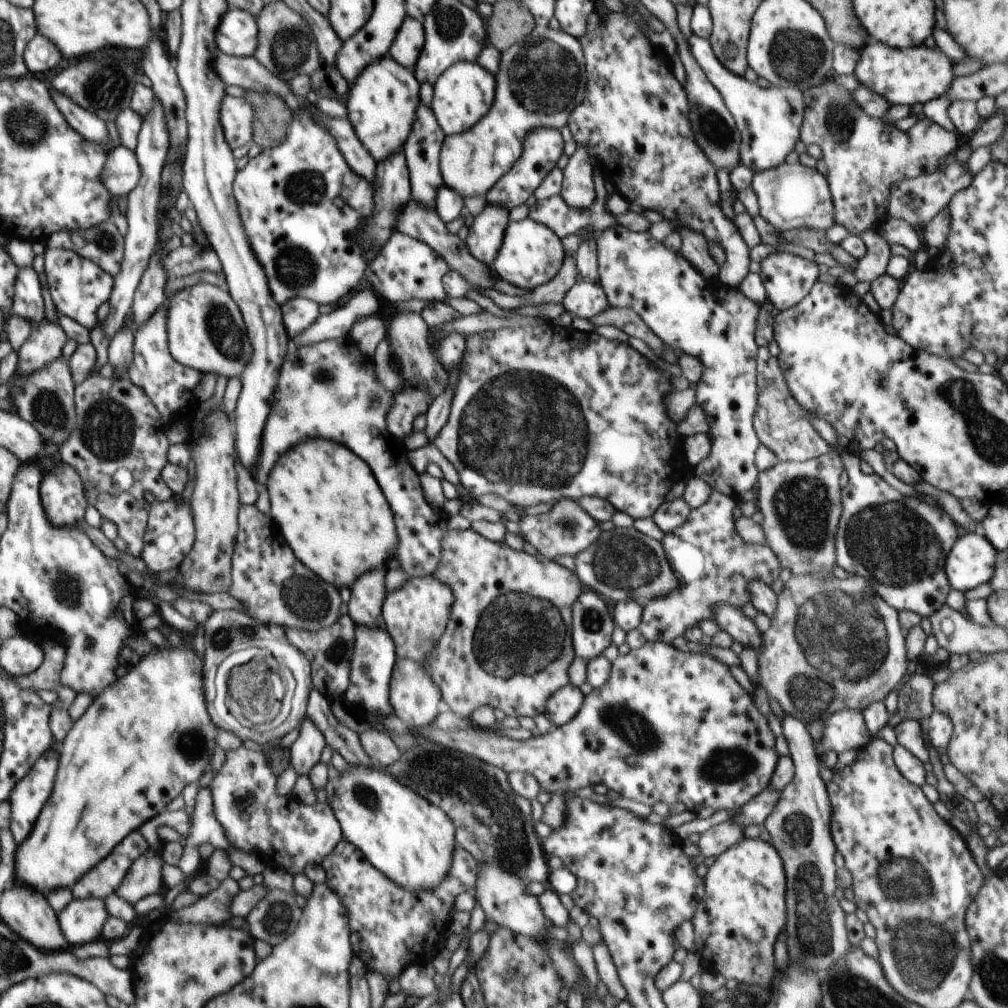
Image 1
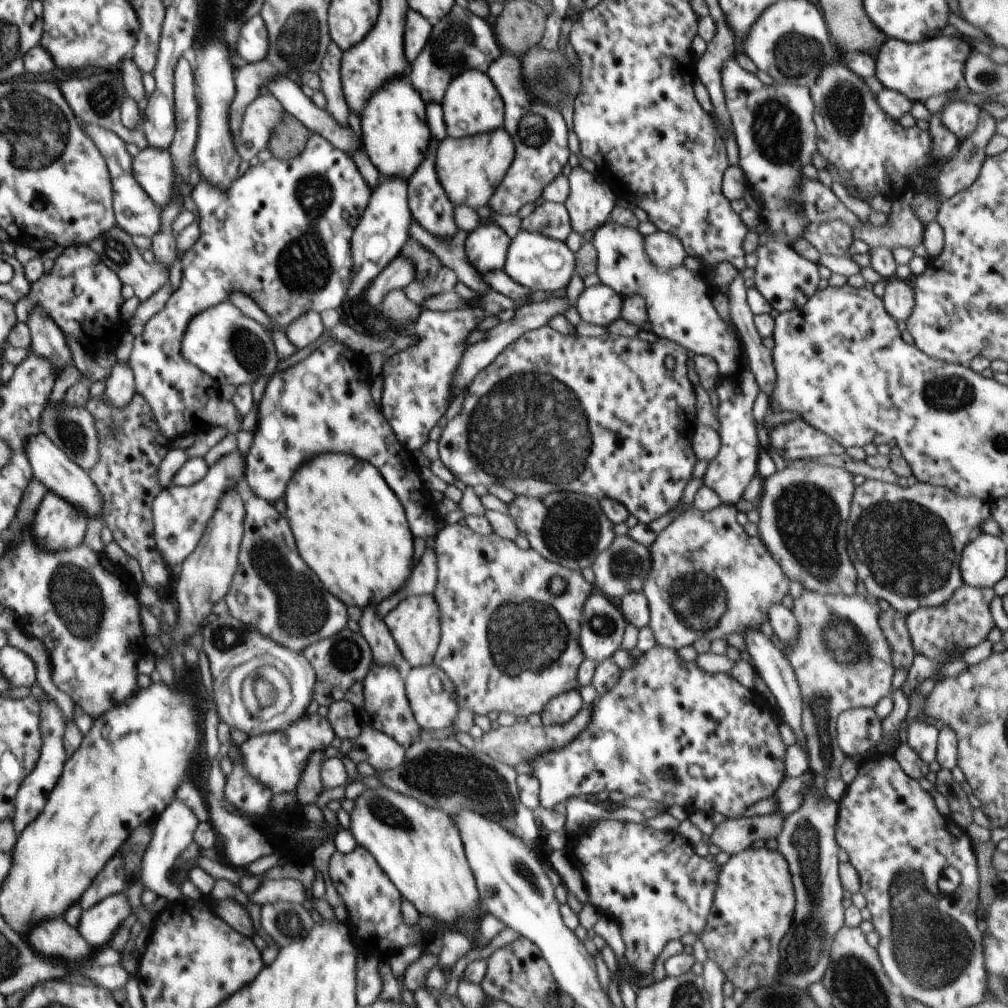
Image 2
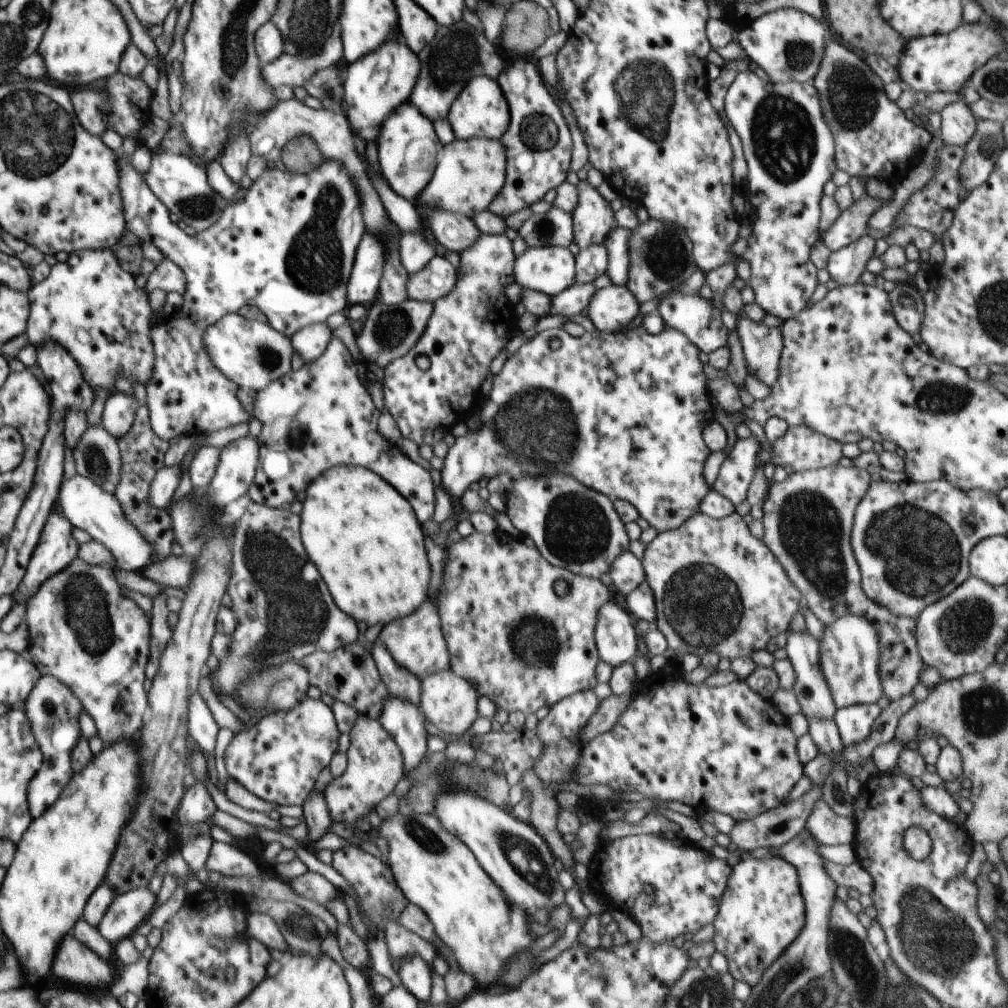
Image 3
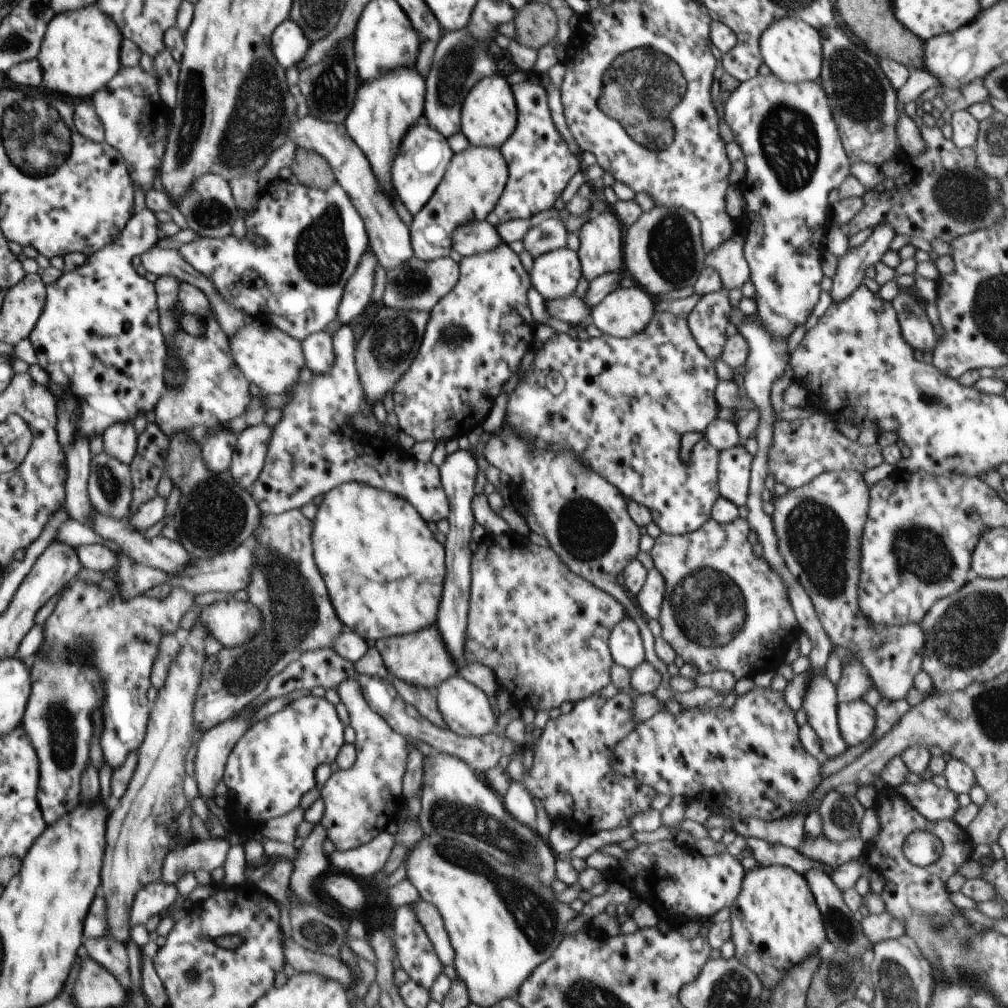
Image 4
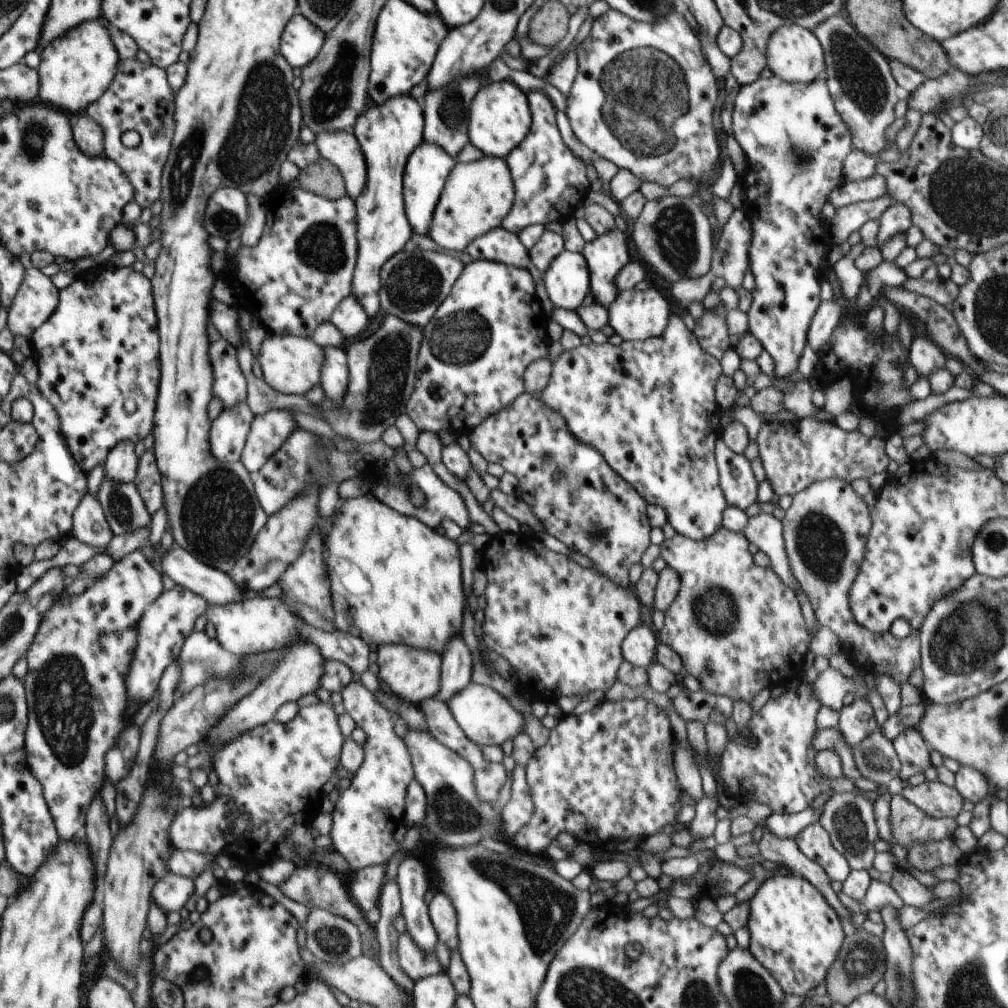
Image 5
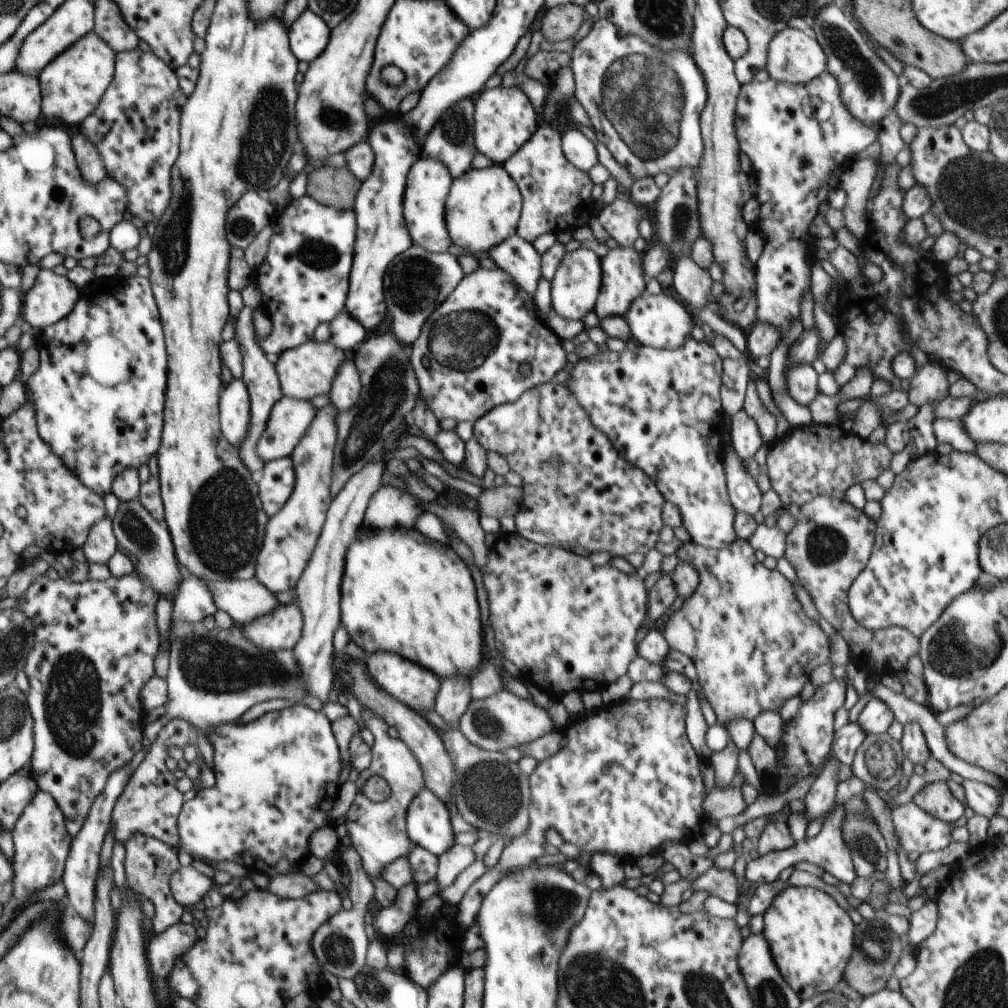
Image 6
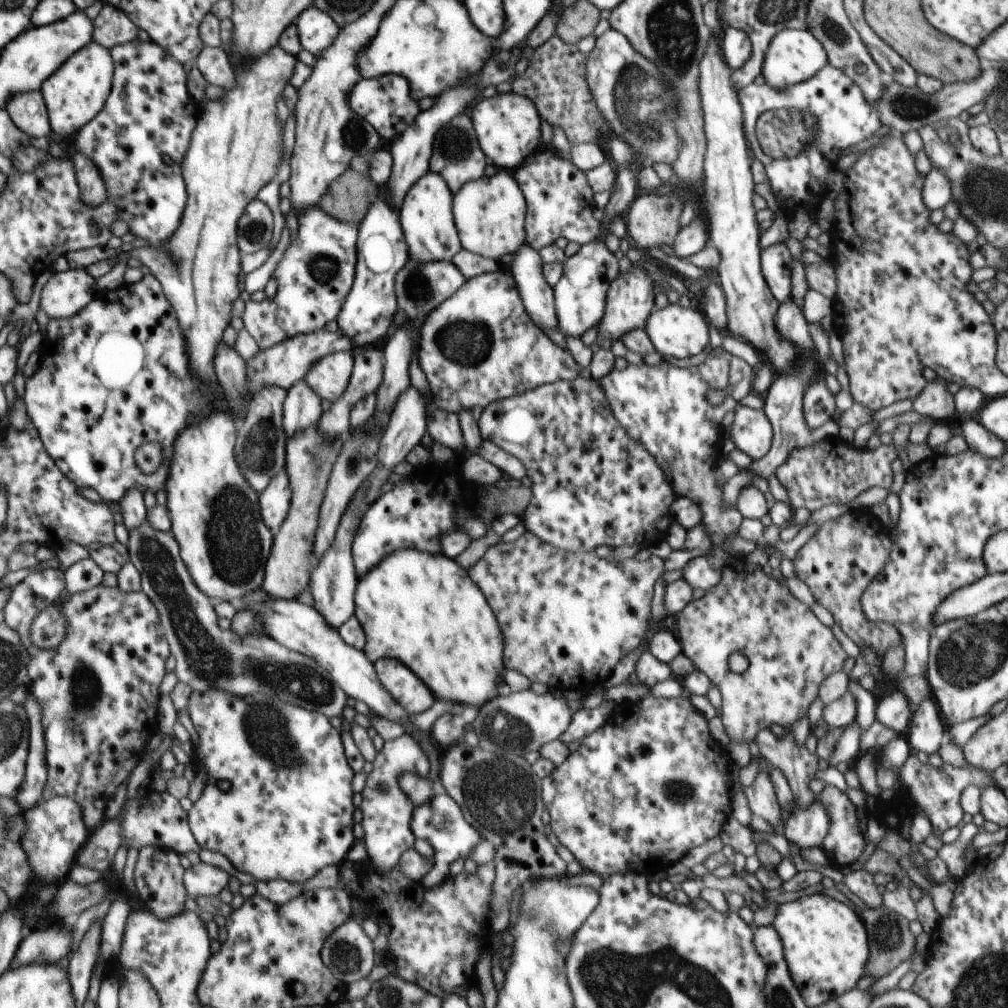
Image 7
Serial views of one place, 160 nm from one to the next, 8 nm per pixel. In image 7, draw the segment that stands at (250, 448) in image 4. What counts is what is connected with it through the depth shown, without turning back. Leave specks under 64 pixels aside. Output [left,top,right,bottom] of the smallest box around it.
[282,379,323,440]

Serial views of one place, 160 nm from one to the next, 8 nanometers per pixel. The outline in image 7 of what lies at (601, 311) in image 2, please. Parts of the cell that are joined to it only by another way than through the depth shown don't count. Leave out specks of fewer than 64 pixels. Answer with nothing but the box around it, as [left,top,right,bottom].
[644,303,710,360]

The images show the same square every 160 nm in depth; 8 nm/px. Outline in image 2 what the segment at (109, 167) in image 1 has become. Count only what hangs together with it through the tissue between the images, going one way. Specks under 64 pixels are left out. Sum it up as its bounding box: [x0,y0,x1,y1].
[133,146,194,208]

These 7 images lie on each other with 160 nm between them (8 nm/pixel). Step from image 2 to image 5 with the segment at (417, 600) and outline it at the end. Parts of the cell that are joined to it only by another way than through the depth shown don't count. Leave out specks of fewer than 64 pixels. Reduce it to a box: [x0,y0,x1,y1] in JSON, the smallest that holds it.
[375,644,442,706]

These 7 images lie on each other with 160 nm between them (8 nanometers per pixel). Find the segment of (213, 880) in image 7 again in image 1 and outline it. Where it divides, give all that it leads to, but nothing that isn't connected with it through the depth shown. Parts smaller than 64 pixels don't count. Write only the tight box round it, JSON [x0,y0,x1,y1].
[57,900,108,946]

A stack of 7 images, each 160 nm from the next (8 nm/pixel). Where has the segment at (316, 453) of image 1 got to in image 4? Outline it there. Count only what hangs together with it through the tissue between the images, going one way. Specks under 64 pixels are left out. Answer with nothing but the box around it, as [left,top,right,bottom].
[311,484,445,643]

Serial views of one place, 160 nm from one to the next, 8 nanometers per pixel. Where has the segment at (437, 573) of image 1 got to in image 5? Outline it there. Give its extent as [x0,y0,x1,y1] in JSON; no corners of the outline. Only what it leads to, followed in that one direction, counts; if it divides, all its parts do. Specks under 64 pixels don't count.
[480,530,641,704]

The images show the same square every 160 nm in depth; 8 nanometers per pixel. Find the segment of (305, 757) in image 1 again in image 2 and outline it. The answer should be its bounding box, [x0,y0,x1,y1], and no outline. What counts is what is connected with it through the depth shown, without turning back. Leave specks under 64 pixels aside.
[297,751,323,806]

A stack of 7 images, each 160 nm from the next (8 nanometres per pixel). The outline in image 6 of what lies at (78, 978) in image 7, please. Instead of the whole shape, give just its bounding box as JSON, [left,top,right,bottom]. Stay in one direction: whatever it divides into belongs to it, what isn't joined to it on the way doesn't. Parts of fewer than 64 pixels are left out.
[66,766,130,922]

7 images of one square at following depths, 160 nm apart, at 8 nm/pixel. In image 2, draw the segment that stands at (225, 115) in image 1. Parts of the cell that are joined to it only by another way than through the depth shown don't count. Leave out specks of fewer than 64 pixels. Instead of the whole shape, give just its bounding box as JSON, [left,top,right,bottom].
[238,94,285,160]

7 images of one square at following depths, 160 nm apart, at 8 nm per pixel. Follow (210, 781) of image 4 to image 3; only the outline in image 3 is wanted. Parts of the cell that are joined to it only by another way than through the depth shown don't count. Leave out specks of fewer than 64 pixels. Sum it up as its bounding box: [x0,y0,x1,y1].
[178,781,217,828]

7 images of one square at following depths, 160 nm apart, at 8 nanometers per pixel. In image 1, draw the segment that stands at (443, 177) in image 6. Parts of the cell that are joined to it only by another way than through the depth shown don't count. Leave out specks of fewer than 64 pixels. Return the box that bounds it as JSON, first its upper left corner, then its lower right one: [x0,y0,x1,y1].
[347,55,421,164]

